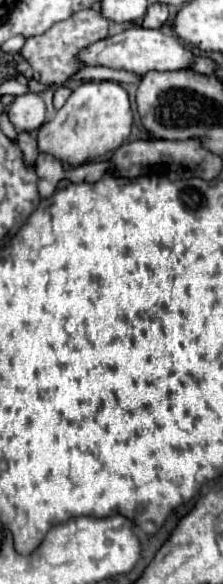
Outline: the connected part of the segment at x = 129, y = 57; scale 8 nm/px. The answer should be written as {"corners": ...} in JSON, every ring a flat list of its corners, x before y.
{"corners":[[132,27,118,35,100,39,98,43,92,43,90,47,84,47,78,53,82,67,112,67,112,69,124,69,134,71,140,75,146,75,148,71,178,71,190,65,192,51,184,47,168,29,150,31,146,27]]}

